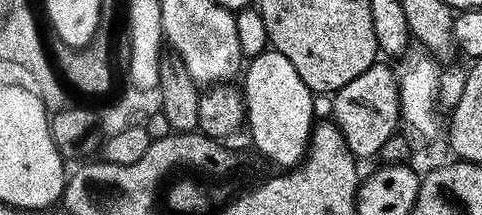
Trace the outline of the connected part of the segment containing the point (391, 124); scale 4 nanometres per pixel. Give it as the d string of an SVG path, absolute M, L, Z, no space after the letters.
M376 62L368 66L364 74L352 78L348 86L344 86L332 96L332 122L340 130L340 134L344 134L344 142L356 158L377 157L380 146L384 146L384 142L388 142L388 138L392 138L400 128L402 107L398 93L398 72L382 63Z

